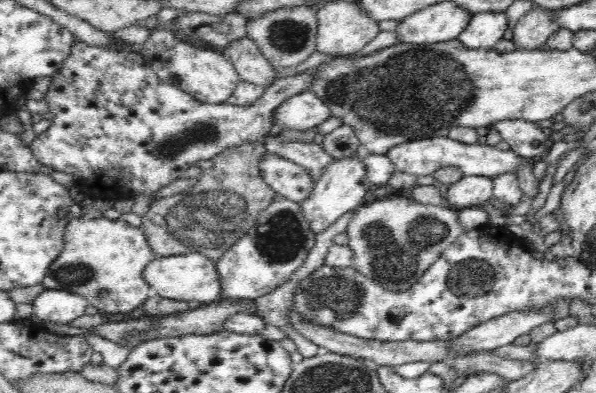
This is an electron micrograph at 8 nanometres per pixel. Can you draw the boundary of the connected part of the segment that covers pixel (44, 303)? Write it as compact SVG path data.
M45 289L32 302L34 314L43 322L71 324L74 319L85 315L88 305L85 297L65 290Z

